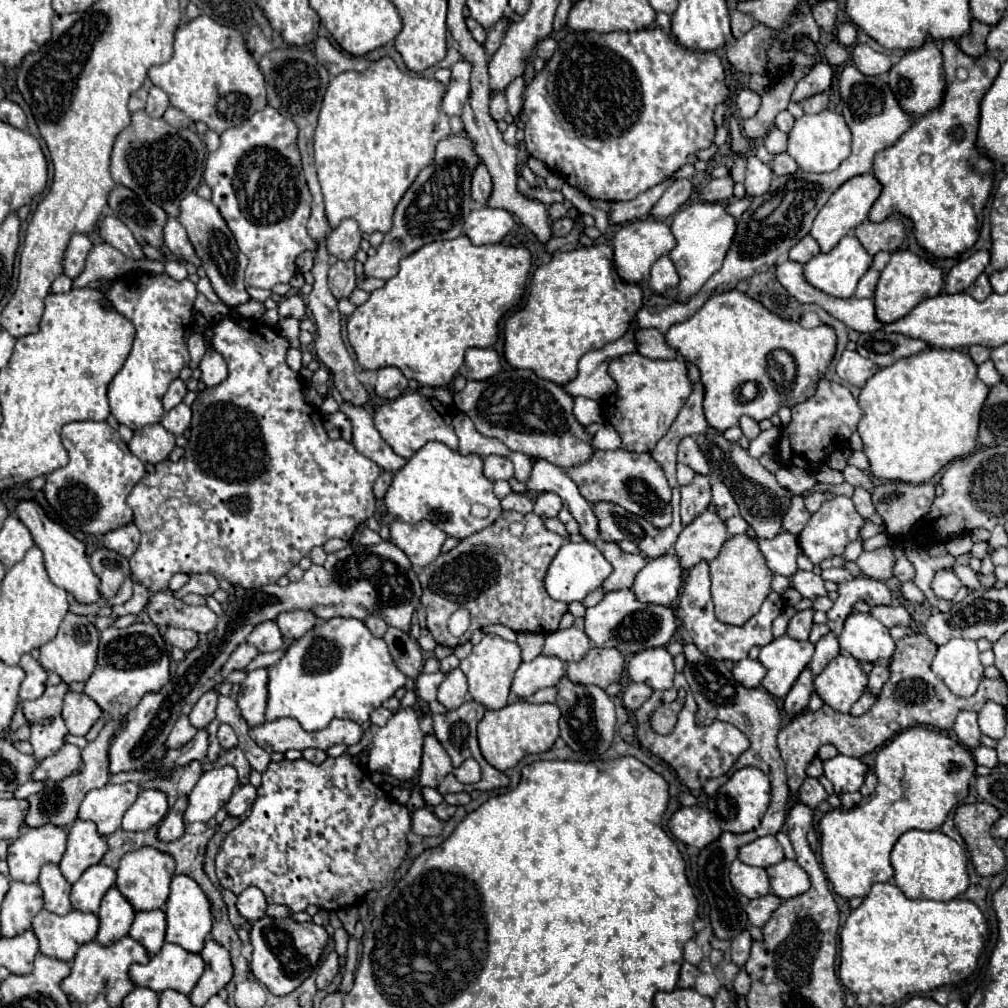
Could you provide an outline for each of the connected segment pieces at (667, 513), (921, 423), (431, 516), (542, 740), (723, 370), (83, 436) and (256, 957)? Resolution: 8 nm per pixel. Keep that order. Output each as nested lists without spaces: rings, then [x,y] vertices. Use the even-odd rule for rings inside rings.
[[[595,450],[585,464],[565,468],[565,474],[579,486],[581,496],[591,504],[613,502],[623,506],[627,512],[643,516],[655,528],[665,528],[671,524],[671,488],[661,472],[661,466],[651,454],[637,454],[619,450]]]
[[[927,348],[925,352],[901,358],[895,364],[877,370],[861,388],[859,408],[863,410],[863,418],[857,426],[871,474],[883,480],[925,484],[947,462],[969,456],[977,444],[979,414],[987,394],[989,388],[977,378],[977,366],[959,350]]]
[[[427,442],[419,448],[407,464],[393,474],[393,482],[385,494],[385,508],[391,516],[415,524],[419,520],[429,520],[445,530],[449,536],[459,540],[483,530],[501,514],[501,504],[493,494],[493,482],[485,480],[481,472],[483,460],[475,454],[463,456],[441,442]],[[481,502],[487,508],[485,518],[473,516],[471,508]]]
[[[513,702],[501,710],[487,710],[483,720],[479,722],[477,736],[479,736],[479,748],[483,758],[495,766],[497,770],[505,772],[519,764],[519,760],[525,754],[539,754],[547,752],[553,742],[559,738],[559,708],[555,704],[531,704],[531,702]]]
[[[729,290],[711,296],[691,318],[673,324],[665,334],[665,340],[673,350],[677,350],[677,354],[681,354],[693,366],[697,366],[705,392],[705,418],[707,424],[717,432],[725,432],[727,428],[737,426],[741,416],[751,416],[753,420],[761,422],[777,414],[781,404],[791,408],[809,400],[815,394],[817,382],[827,372],[827,366],[831,364],[835,354],[835,330],[831,326],[821,324],[813,330],[805,330],[799,322],[779,318],[777,314],[769,312],[763,304],[757,304],[757,300],[749,298],[739,290]],[[745,382],[757,384],[757,396],[749,402],[741,402],[741,386]]]
[[[69,422],[61,430],[61,442],[69,454],[69,464],[51,472],[43,486],[45,498],[57,516],[71,530],[95,536],[133,522],[133,512],[125,498],[143,478],[145,464],[131,454],[117,430],[107,422]]]
[[[263,916],[257,922],[253,922],[249,936],[253,944],[251,972],[261,984],[267,986],[271,994],[277,994],[277,996],[291,994],[311,976],[329,942],[327,930],[323,926],[317,926],[315,922],[301,924],[291,918],[275,920],[269,916]]]

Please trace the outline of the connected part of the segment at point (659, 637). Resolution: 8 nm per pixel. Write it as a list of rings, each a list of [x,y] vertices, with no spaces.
[[[631,590],[607,592],[599,604],[587,608],[585,634],[597,648],[617,648],[621,654],[637,654],[645,648],[669,644],[675,634],[675,614],[665,606],[637,602]]]

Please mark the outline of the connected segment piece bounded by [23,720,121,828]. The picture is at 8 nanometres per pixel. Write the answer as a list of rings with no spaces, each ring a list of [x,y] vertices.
[[[109,720],[109,724],[105,724],[105,728],[99,732],[99,736],[81,750],[83,768],[79,768],[77,774],[71,774],[59,782],[47,782],[41,792],[27,798],[29,810],[27,810],[25,820],[23,820],[25,826],[39,828],[45,824],[53,824],[53,826],[67,828],[77,820],[77,810],[79,810],[79,804],[85,798],[85,794],[89,790],[101,788],[109,782],[109,754],[107,752],[109,752],[109,746],[113,742],[113,734],[117,732],[119,726],[121,726],[121,720]]]

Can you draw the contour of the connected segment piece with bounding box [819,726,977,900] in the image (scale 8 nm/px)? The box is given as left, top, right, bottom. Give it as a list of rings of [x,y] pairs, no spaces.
[[[909,728],[893,738],[875,758],[879,778],[873,794],[855,808],[829,810],[821,822],[821,864],[833,890],[845,898],[865,898],[875,882],[889,882],[893,866],[889,854],[893,844],[907,830],[939,830],[947,814],[969,794],[969,780],[975,772],[971,752],[947,734],[927,728]]]

